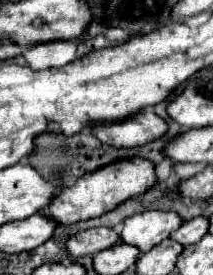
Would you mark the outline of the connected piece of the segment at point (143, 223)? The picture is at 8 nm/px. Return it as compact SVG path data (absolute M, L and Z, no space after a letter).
M149 210L125 218L119 234L123 244L131 244L137 246L141 252L147 252L161 240L169 238L169 234L175 232L181 224L183 220L175 212Z

